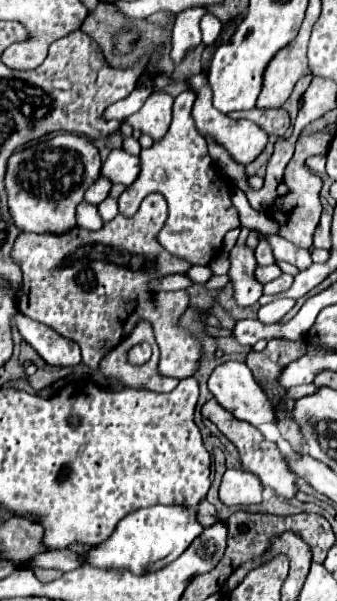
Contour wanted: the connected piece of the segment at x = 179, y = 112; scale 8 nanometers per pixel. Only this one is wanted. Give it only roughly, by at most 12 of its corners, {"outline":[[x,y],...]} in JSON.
{"outline":[[175,98],[173,122],[141,150],[121,194],[131,216],[153,192],[169,200],[159,244],[209,264],[241,222],[233,186]]}

